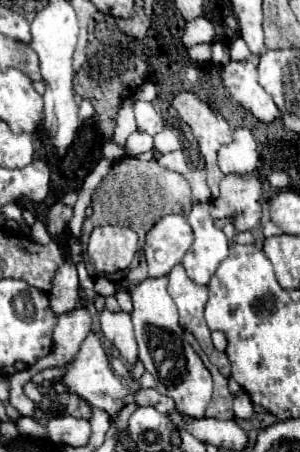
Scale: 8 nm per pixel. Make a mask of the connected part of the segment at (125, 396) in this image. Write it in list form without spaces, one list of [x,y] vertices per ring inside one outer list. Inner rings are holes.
[[[89,332],[89,336],[81,342],[79,352],[67,362],[67,370],[65,370],[65,374],[59,378],[59,382],[65,384],[65,386],[69,388],[69,392],[73,392],[73,394],[81,396],[83,400],[87,400],[91,406],[105,410],[105,412],[109,414],[109,418],[111,418],[111,424],[117,420],[119,412],[121,412],[127,404],[147,406],[147,402],[153,402],[155,408],[169,408],[169,412],[171,412],[171,408],[175,406],[175,404],[171,404],[171,400],[167,400],[165,396],[159,396],[159,392],[155,392],[155,390],[145,390],[145,388],[129,390],[129,388],[121,382],[121,378],[113,372],[113,368],[111,368],[111,364],[109,364],[109,358],[107,358],[107,354],[105,354],[105,350],[103,350],[103,346],[101,346],[101,340],[99,340],[99,336],[93,334],[93,332]]]

